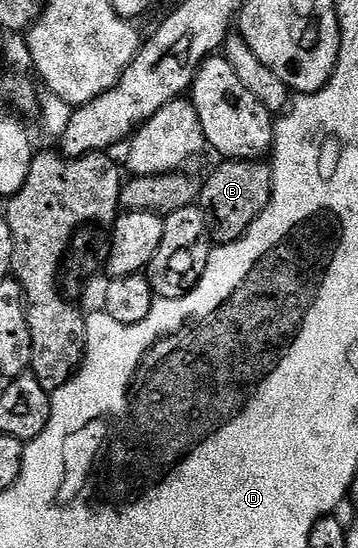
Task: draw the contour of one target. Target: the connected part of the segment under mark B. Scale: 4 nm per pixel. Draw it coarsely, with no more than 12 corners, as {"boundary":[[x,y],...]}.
{"boundary":[[225,160],[201,186],[214,245],[241,240],[267,210],[273,169]]}

